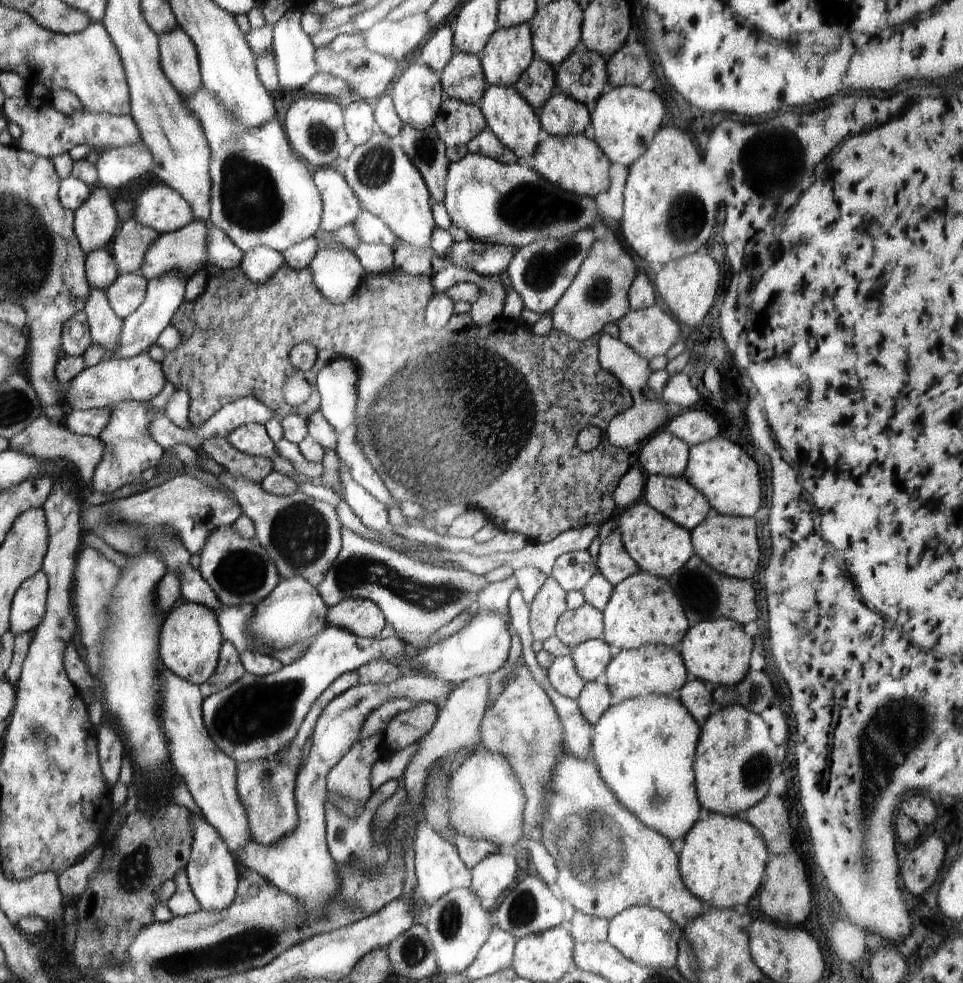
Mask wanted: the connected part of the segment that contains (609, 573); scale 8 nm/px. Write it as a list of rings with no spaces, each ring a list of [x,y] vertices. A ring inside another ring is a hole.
[[[618,528],[611,530],[610,534],[602,540],[596,559],[598,572],[612,585],[628,578],[640,570],[624,548]]]

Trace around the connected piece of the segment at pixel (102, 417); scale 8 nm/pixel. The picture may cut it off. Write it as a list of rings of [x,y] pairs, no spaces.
[[[108,409],[68,410],[64,426],[73,434],[98,438],[109,420]]]

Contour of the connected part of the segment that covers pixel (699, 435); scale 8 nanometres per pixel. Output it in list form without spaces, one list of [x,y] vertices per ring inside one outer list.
[[[687,409],[679,416],[673,417],[667,431],[686,442],[689,447],[708,442],[720,432],[716,419],[710,413],[697,409]]]

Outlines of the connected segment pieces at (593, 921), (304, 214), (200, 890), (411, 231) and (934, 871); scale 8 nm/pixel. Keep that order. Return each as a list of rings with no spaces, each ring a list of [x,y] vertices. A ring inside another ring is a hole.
[[[574,911],[570,920],[566,921],[566,926],[574,943],[607,940],[609,921],[605,918]]]
[[[204,86],[190,96],[182,96],[182,102],[198,117],[210,148],[210,224],[222,230],[243,254],[257,245],[271,247],[283,254],[294,244],[321,234],[323,201],[312,178],[313,169],[291,149],[277,118],[260,128],[245,128]]]
[[[191,814],[193,844],[188,865],[184,869],[188,883],[201,911],[218,913],[230,907],[237,896],[239,863],[227,848],[220,834],[202,816]]]
[[[374,129],[368,142],[354,147],[352,154],[345,160],[342,173],[360,201],[360,206],[381,218],[397,238],[418,248],[430,244],[430,234],[436,227],[428,203],[430,193],[420,172],[404,154],[401,135],[390,138]]]
[[[930,836],[912,848],[900,868],[906,888],[912,894],[924,894],[936,882],[943,859],[944,843],[938,836]]]

